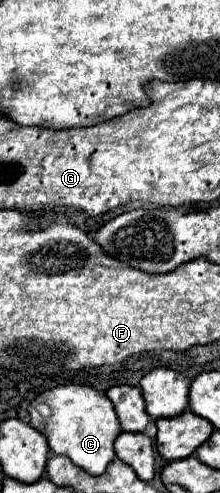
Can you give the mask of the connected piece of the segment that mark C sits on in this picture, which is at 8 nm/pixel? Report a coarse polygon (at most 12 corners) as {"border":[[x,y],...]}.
{"border":[[81,384],[41,392],[31,426],[91,476],[123,432],[107,396]]}

